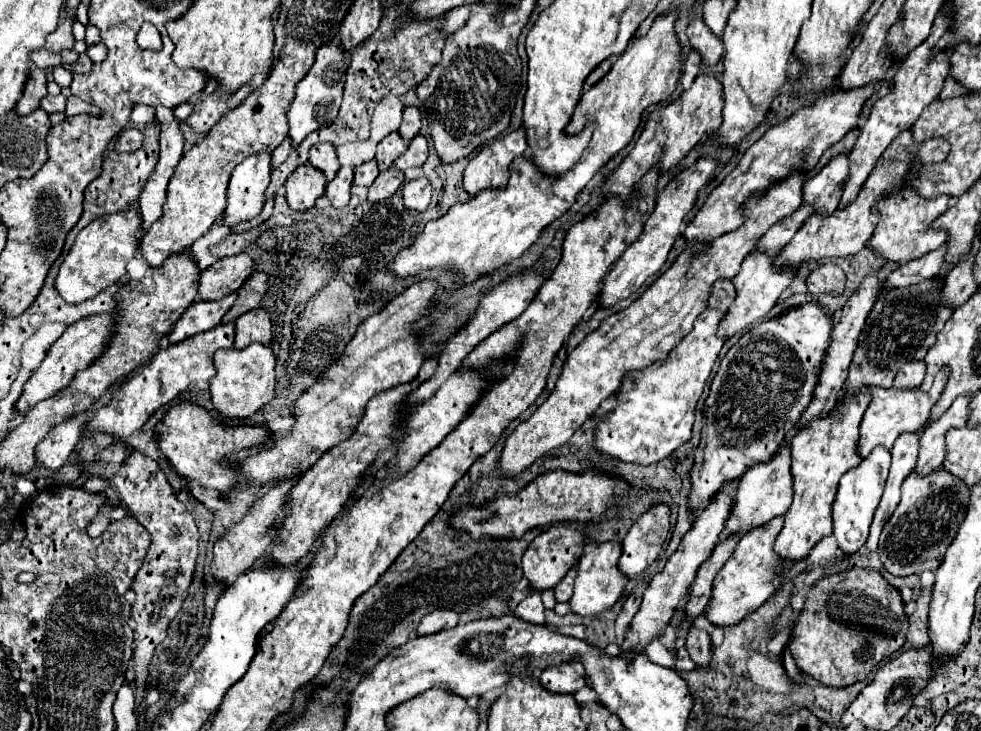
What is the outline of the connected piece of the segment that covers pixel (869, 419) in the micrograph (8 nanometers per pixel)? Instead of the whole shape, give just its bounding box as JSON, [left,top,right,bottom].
[858,370,948,458]

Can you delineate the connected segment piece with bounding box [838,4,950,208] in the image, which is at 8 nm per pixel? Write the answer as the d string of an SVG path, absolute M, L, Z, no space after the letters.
M944 4L944 8L938 12L938 16L936 16L936 20L932 24L930 36L920 46L916 46L906 56L904 62L900 62L898 70L896 70L896 76L894 76L894 90L892 90L892 94L880 98L872 106L870 118L860 128L860 136L858 136L856 144L852 146L852 150L848 154L850 170L848 170L848 176L844 180L844 192L842 192L838 208L846 208L858 196L864 180L868 178L868 174L872 172L872 168L876 166L876 162L880 160L884 150L892 144L892 140L902 130L908 130L918 120L922 108L926 108L930 102L934 102L938 98L938 94L942 90L942 84L944 84L944 80L948 76L948 52L938 52L932 60L930 60L930 52L932 52L932 46L936 44L936 38L940 38L948 30L948 24L950 24L948 8L950 8L950 4Z

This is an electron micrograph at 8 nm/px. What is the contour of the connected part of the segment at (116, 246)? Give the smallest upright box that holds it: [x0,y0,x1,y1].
[56,212,140,304]

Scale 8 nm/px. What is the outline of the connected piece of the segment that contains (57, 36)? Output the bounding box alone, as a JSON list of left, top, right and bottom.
[44,6,74,52]

